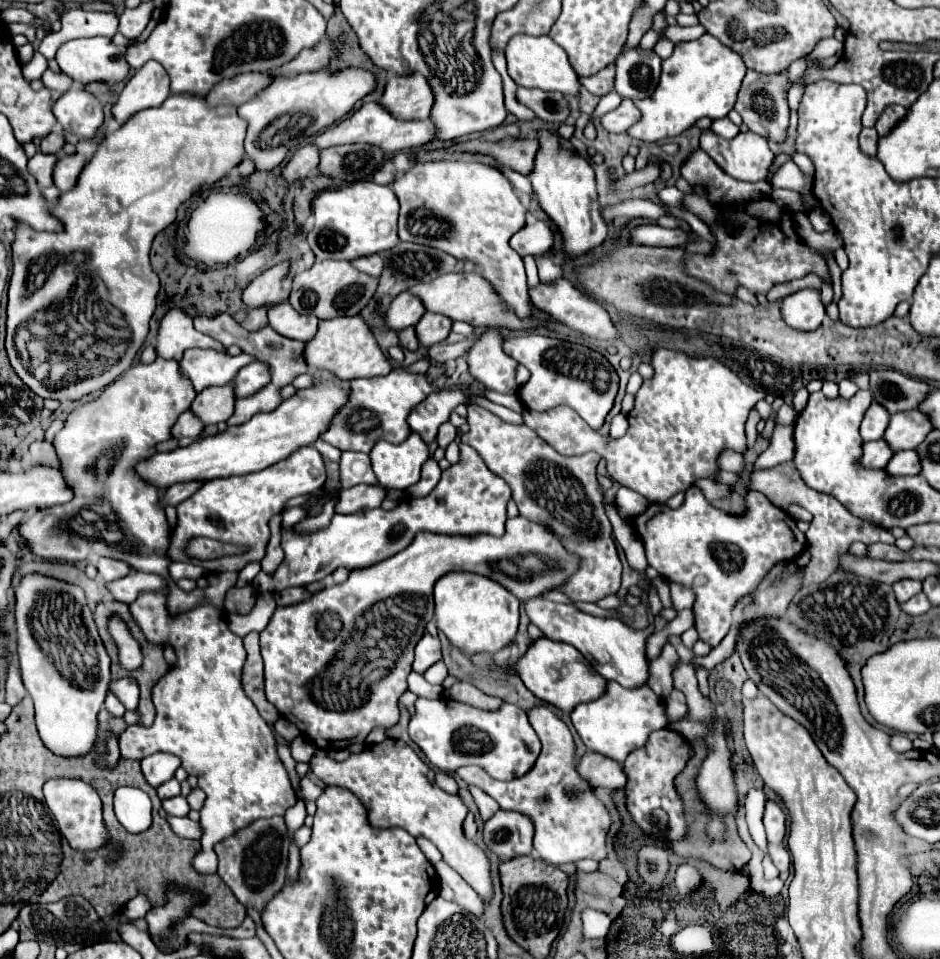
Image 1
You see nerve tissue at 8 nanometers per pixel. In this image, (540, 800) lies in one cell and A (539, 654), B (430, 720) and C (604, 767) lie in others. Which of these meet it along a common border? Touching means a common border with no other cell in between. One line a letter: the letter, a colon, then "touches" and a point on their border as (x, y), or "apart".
A: touches (552, 708)
B: touches (515, 777)
C: touches (582, 776)

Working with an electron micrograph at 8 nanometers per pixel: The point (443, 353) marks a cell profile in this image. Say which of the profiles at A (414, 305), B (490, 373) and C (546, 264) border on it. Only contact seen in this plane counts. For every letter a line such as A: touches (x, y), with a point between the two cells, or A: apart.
A: apart
B: touches (469, 347)
C: apart

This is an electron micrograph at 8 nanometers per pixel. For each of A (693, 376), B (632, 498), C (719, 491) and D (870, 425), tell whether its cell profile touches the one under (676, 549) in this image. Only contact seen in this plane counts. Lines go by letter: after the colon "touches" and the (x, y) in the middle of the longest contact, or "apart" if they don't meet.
A: touches (657, 503)
B: touches (639, 515)
C: touches (702, 493)
D: apart

